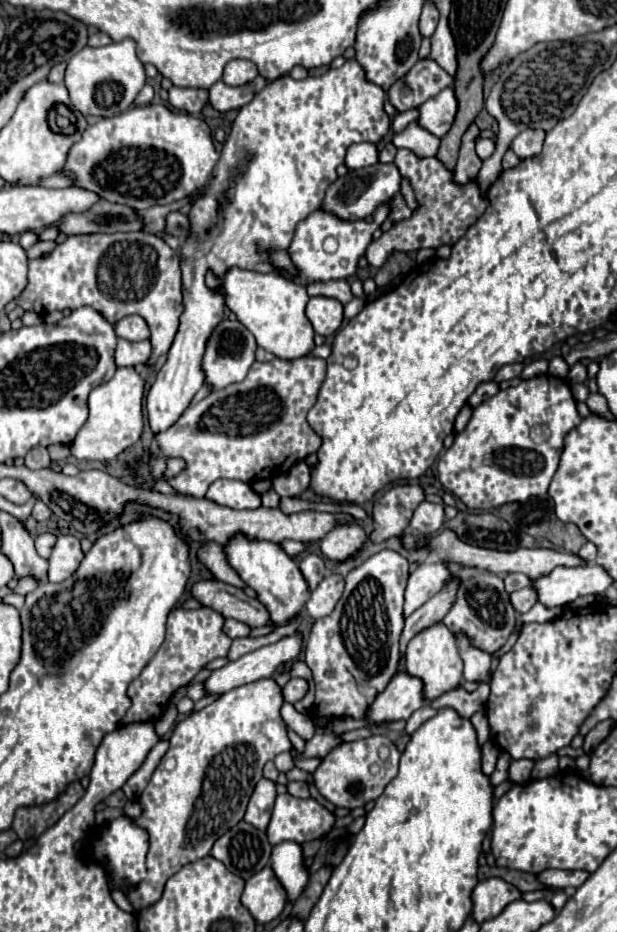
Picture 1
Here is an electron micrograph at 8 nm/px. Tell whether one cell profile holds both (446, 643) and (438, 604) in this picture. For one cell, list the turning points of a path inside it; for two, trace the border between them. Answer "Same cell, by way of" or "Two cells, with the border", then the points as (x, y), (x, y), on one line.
Two cells, with the border (405, 669), (404, 660), (409, 641), (419, 631), (435, 623), (442, 622)

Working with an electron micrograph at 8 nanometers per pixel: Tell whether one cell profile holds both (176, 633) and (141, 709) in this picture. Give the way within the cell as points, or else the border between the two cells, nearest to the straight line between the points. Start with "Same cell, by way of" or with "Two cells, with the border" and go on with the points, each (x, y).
Same cell, by way of (139, 708)

